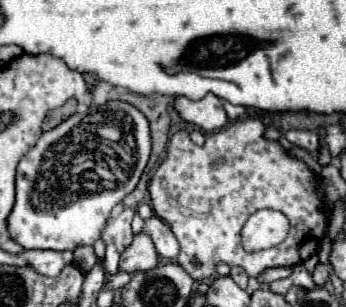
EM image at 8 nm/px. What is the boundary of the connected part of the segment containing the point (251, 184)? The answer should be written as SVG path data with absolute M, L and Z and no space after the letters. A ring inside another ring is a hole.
M247 118L219 132L207 134L203 146L193 144L189 134L181 130L171 136L167 144L167 156L159 164L155 176L151 178L151 184L149 184L151 206L159 218L169 222L181 246L177 260L193 280L205 280L213 276L217 262L227 262L229 266L241 266L247 272L247 276L257 276L261 270L271 266L299 264L317 250L317 242L321 240L327 228L327 218L321 212L323 194L319 192L319 180L301 160L291 158L279 142L265 140L263 130L265 126L261 120ZM261 208L273 208L283 212L291 222L291 230L285 242L281 242L279 246L259 250L259 252L247 252L241 244L241 228L247 222L247 218Z

